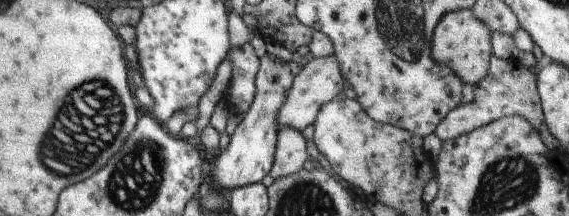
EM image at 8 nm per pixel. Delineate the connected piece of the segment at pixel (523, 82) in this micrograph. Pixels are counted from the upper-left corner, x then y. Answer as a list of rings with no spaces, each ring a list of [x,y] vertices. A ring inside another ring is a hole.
[[[490,56],[486,77],[475,85],[472,101],[458,105],[451,109],[442,121],[436,126],[433,133],[440,141],[451,140],[471,132],[487,123],[492,123],[500,117],[523,117],[532,129],[540,128],[543,122],[543,113],[535,86],[536,76],[532,75],[526,67],[520,65],[515,58],[504,59]]]

